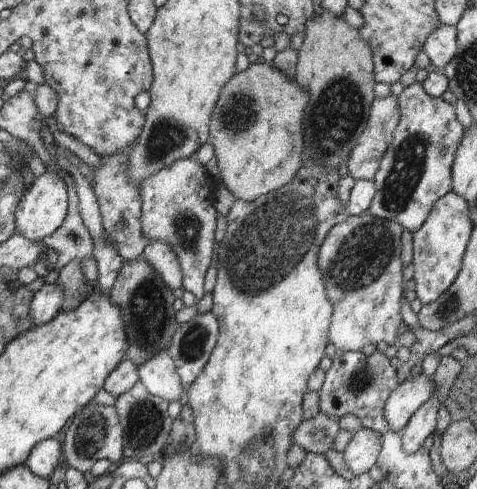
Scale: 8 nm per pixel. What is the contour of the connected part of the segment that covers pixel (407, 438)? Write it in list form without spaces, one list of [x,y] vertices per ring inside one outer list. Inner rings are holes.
[[[435,385],[433,396],[411,416],[409,423],[401,431],[401,446],[406,454],[415,454],[424,446],[425,440],[436,429],[437,412],[441,407],[439,391]]]

